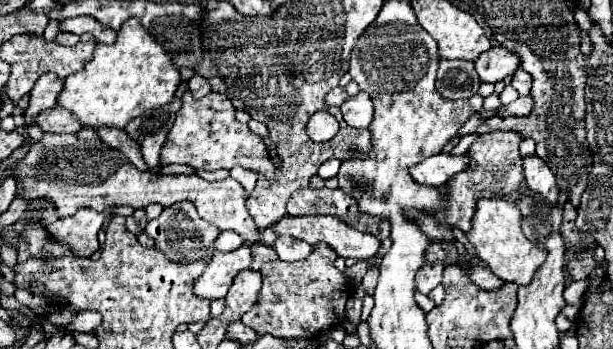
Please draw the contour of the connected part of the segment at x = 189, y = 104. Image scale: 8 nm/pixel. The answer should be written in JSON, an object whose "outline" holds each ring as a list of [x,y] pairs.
{"outline":[[[190,91],[182,97],[182,107],[176,113],[176,121],[168,133],[164,149],[160,153],[160,165],[184,163],[194,169],[216,171],[216,169],[232,169],[236,165],[254,171],[266,179],[276,177],[276,167],[268,155],[268,149],[262,137],[254,135],[248,125],[240,123],[234,117],[236,109],[232,101],[224,93],[208,93],[202,99],[194,99]]]}

